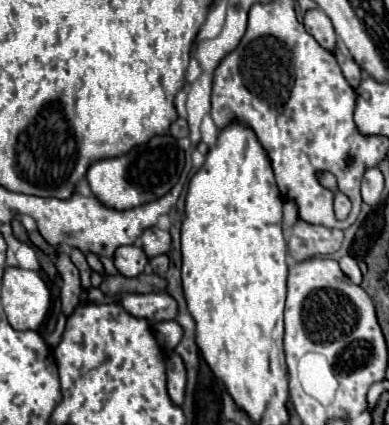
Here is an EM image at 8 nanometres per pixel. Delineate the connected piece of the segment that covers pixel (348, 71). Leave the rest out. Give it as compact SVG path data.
M336 48L336 58L338 58L338 64L340 64L340 68L342 68L344 78L348 80L348 84L350 84L352 88L356 88L358 82L362 80L362 70L360 70L360 66L358 66L352 58L348 58L348 56L342 52L342 48Z

